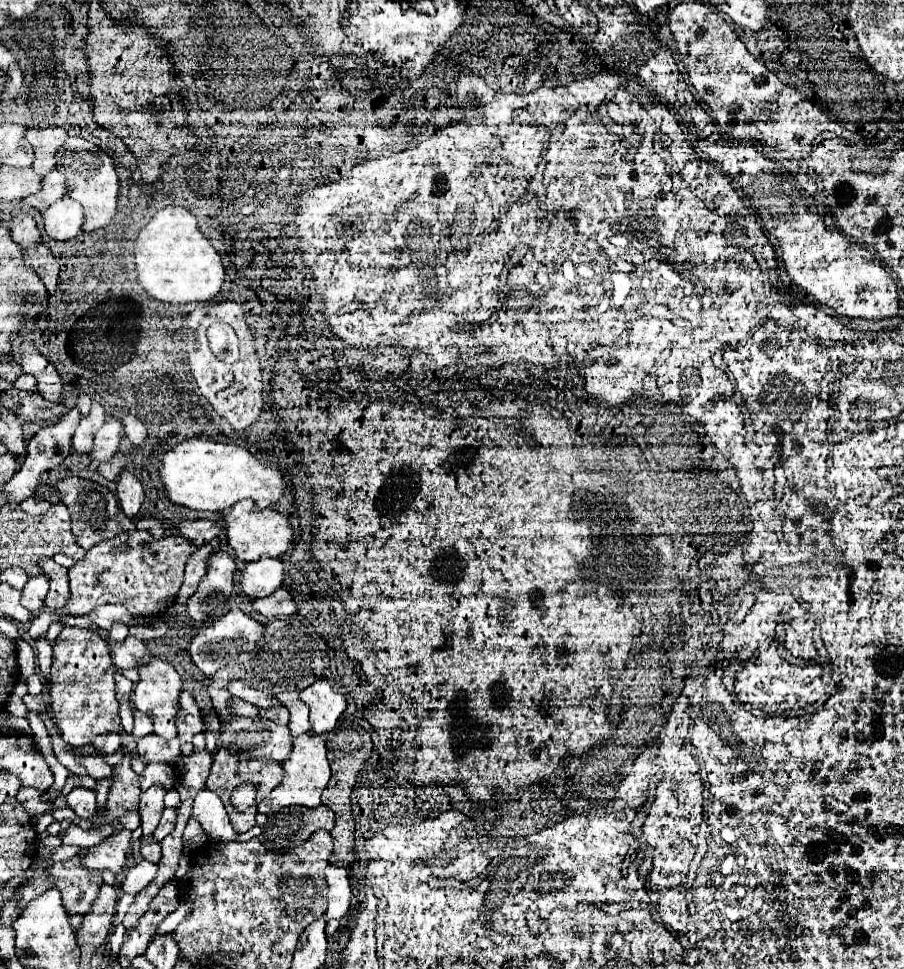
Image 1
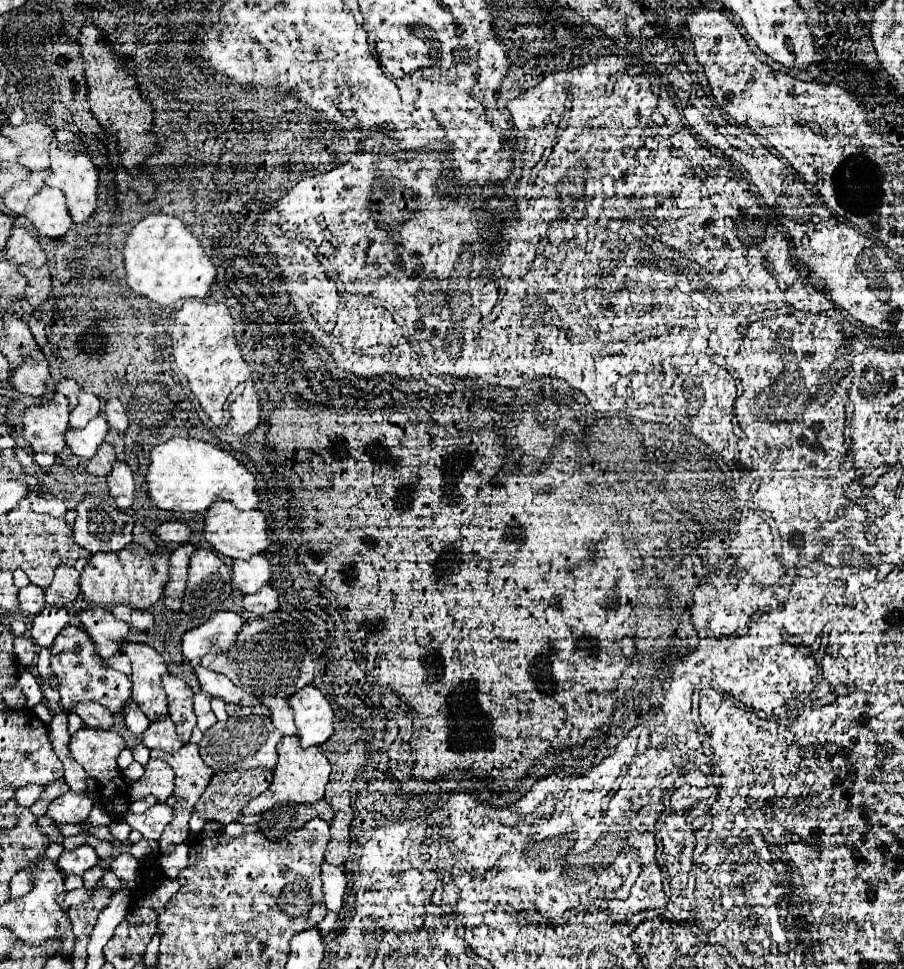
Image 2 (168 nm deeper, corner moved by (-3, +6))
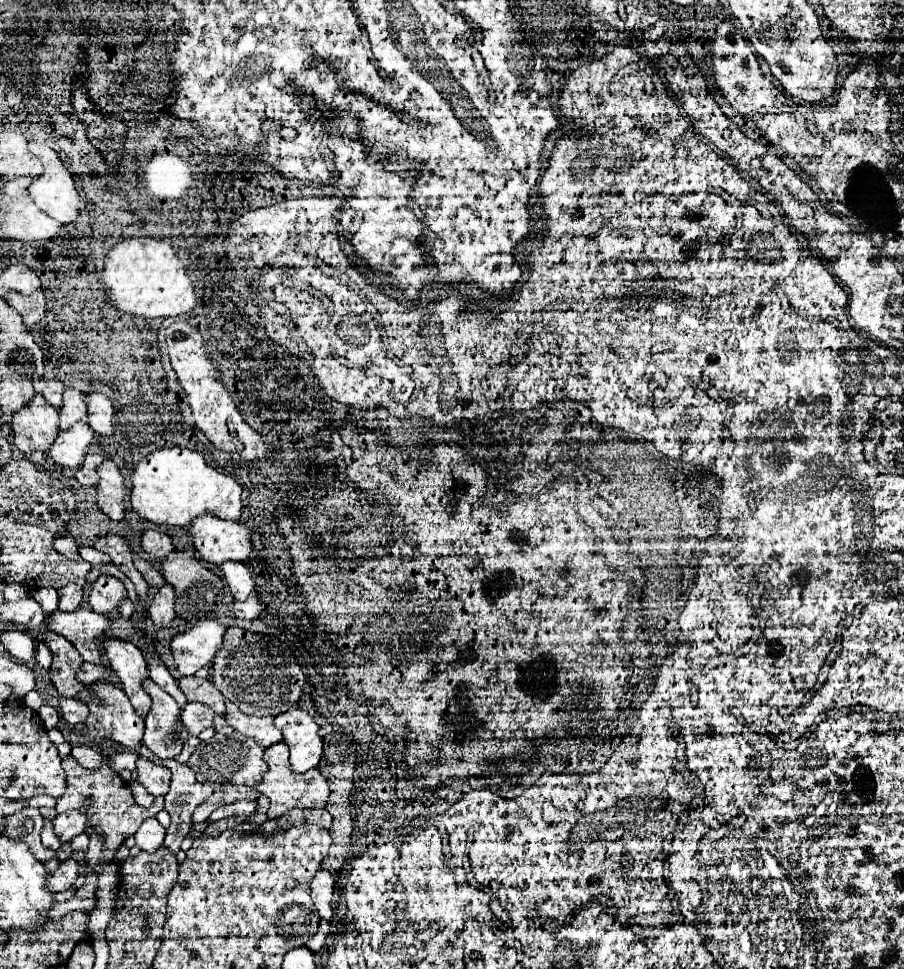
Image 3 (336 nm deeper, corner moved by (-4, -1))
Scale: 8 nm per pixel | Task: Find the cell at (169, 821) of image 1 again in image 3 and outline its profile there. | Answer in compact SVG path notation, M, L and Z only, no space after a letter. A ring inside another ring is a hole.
M148 818L148 820L142 822L142 826L138 828L138 832L134 834L136 846L140 850L154 852L154 850L158 850L162 846L164 834L166 834L166 828L156 818Z

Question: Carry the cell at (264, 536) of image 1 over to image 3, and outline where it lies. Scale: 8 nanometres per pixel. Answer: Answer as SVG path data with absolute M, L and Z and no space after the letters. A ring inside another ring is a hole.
M202 514L190 524L194 546L206 562L216 566L232 560L244 562L252 552L252 536L240 522L220 520L212 514Z

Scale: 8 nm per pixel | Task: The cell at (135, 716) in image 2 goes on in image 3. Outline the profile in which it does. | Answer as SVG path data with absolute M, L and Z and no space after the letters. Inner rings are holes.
M96 682L96 684L92 684L92 690L96 694L96 700L88 704L90 706L90 718L86 720L86 724L76 726L76 732L88 734L94 738L104 736L104 738L110 738L110 740L114 740L122 746L128 746L128 748L138 746L142 742L142 736L144 736L144 720L134 712L126 694L116 684L110 684L110 682Z

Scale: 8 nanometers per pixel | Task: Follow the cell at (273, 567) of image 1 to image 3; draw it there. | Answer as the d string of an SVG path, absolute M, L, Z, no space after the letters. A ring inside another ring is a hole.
M226 562L220 568L222 568L226 582L230 586L230 592L234 594L236 600L246 600L248 596L256 594L254 576L244 562Z

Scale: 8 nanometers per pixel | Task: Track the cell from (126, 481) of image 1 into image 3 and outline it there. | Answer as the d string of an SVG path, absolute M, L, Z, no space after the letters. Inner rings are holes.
M106 460L102 462L102 466L98 466L98 476L100 476L100 482L96 486L98 506L112 520L122 520L126 512L124 502L128 498L128 488L124 476L120 474L120 468L112 460Z

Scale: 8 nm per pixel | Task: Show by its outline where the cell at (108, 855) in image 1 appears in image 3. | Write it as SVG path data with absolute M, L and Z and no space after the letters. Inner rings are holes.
M64 860L58 870L52 872L50 876L50 890L62 892L68 890L80 876L80 862L78 860Z

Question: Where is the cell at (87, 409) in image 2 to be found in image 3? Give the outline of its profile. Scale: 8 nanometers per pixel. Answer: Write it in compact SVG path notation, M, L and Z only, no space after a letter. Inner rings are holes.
M66 388L64 390L64 404L60 408L60 428L68 430L74 422L84 420L86 416L86 398L82 392L74 390L74 388Z

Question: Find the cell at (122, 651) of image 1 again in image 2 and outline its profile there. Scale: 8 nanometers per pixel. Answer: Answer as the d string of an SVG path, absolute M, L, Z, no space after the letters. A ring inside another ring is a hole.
M87 607L77 615L79 625L91 637L97 655L109 659L121 653L121 645L129 635L129 625L125 621L113 619L109 607Z

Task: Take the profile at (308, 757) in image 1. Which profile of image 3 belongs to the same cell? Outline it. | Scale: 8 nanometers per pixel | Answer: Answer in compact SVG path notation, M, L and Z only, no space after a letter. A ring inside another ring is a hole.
M278 742L270 748L266 748L266 754L264 754L266 762L268 762L268 772L264 774L262 782L258 786L254 786L258 792L262 792L264 796L268 796L268 800L272 802L266 816L268 818L278 818L282 814L286 814L288 810L292 808L324 808L326 802L328 802L328 796L330 796L330 790L328 790L328 782L326 778L320 774L318 768L312 768L304 774L296 774L292 772L290 768L290 754L288 754L288 746Z

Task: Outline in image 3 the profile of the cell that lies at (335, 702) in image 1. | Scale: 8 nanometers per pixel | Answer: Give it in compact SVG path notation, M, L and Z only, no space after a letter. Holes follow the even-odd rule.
M292 708L274 718L276 726L284 732L284 742L290 748L292 770L302 774L316 768L322 756L322 736L318 734L320 724L302 708Z

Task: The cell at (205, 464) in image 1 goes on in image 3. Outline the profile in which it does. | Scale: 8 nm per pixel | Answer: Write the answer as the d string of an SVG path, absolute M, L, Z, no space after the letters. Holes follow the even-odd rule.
M170 448L170 452L152 452L152 456L144 456L134 474L132 474L132 508L146 520L154 524L170 524L170 526L188 526L200 514L214 514L216 518L238 520L242 512L242 486L228 474L212 468L200 452L186 448Z

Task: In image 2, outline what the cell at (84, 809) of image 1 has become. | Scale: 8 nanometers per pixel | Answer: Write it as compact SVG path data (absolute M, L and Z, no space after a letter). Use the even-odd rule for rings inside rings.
M67 791L63 797L55 799L49 805L47 815L57 823L57 825L65 825L65 823L81 823L87 821L89 813L93 809L93 803L87 795L77 795L73 791Z

